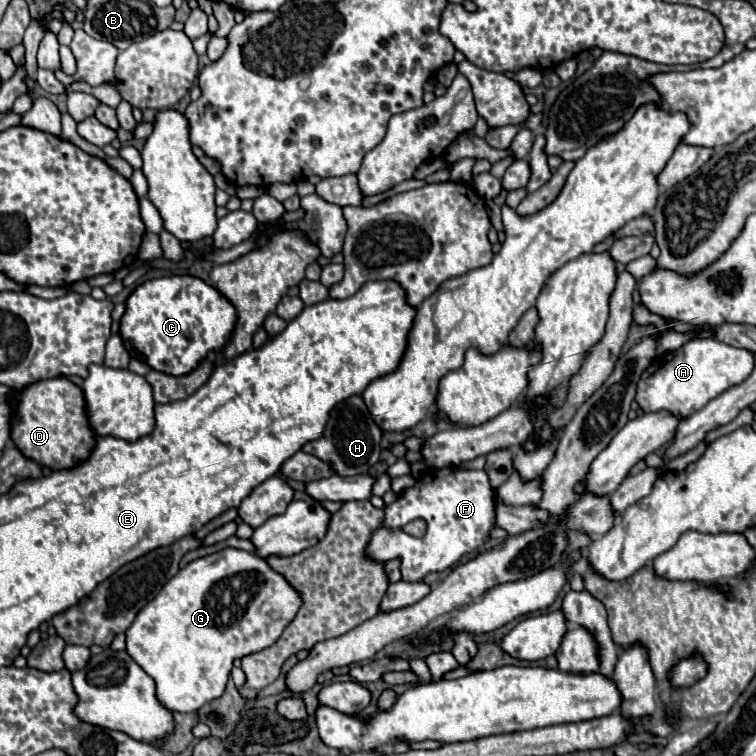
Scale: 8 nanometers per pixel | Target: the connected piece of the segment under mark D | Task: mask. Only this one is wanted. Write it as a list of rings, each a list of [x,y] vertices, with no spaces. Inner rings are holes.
[[[68,377],[30,383],[16,395],[16,403],[16,413],[10,421],[10,437],[28,459],[50,469],[68,469],[88,459],[90,447],[96,445],[96,437],[88,425],[84,393]]]

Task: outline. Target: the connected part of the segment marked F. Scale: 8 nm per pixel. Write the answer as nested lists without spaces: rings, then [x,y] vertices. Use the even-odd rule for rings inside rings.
[[[458,467],[428,469],[416,479],[414,487],[402,491],[394,503],[384,505],[382,525],[372,533],[366,545],[366,557],[378,563],[400,559],[402,581],[422,581],[428,573],[450,569],[462,555],[476,551],[490,539],[494,527],[494,489],[484,471]],[[412,519],[424,519],[428,523],[424,537],[404,533],[404,525]]]

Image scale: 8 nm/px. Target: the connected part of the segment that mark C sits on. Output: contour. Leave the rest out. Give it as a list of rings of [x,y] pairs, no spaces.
[[[172,275],[172,277],[160,277],[150,279],[142,285],[138,285],[130,297],[126,299],[126,311],[120,319],[120,335],[128,349],[128,353],[134,359],[140,359],[148,363],[152,369],[170,373],[170,375],[186,375],[198,366],[198,361],[208,355],[208,351],[218,351],[228,341],[228,335],[232,333],[232,327],[236,323],[236,309],[220,291],[206,285],[202,279],[192,275]]]

